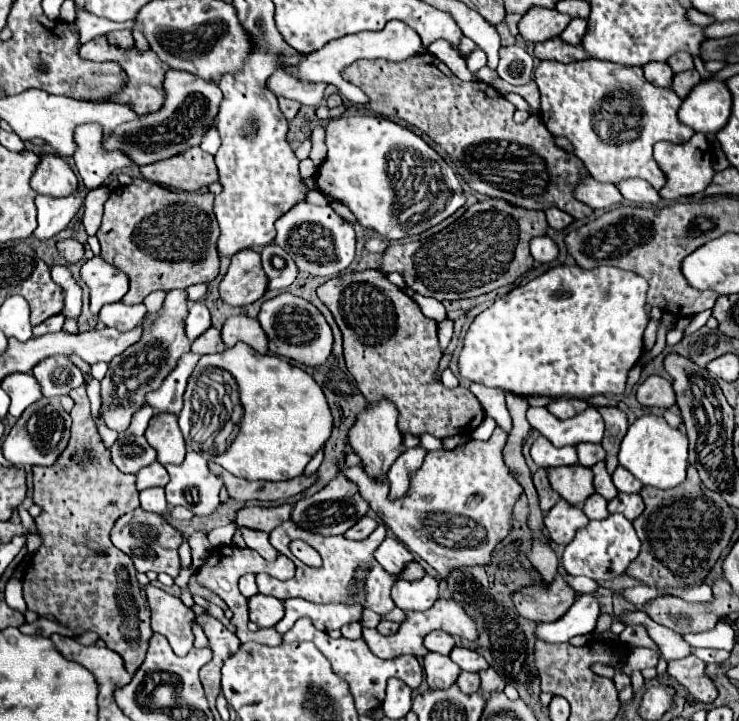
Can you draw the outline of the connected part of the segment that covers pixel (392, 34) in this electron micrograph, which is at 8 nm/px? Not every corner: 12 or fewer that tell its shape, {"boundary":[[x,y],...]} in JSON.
{"boundary":[[401,21],[303,53],[281,69],[307,83],[333,83],[355,104],[368,97],[341,71],[357,59],[405,61],[425,51]]}

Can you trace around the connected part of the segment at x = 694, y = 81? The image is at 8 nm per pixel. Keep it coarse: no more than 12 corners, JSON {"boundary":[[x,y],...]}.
{"boundary":[[695,69],[677,73],[671,89],[681,99],[701,83],[701,75]]}

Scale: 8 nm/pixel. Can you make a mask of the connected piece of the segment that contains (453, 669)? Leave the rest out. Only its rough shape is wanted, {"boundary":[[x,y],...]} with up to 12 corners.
{"boundary":[[423,657],[431,689],[449,689],[461,673],[449,657]]}

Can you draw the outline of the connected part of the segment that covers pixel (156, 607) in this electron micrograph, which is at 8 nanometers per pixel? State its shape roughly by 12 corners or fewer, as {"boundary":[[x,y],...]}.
{"boundary":[[143,587],[153,631],[177,655],[193,647],[193,611],[167,591]]}

